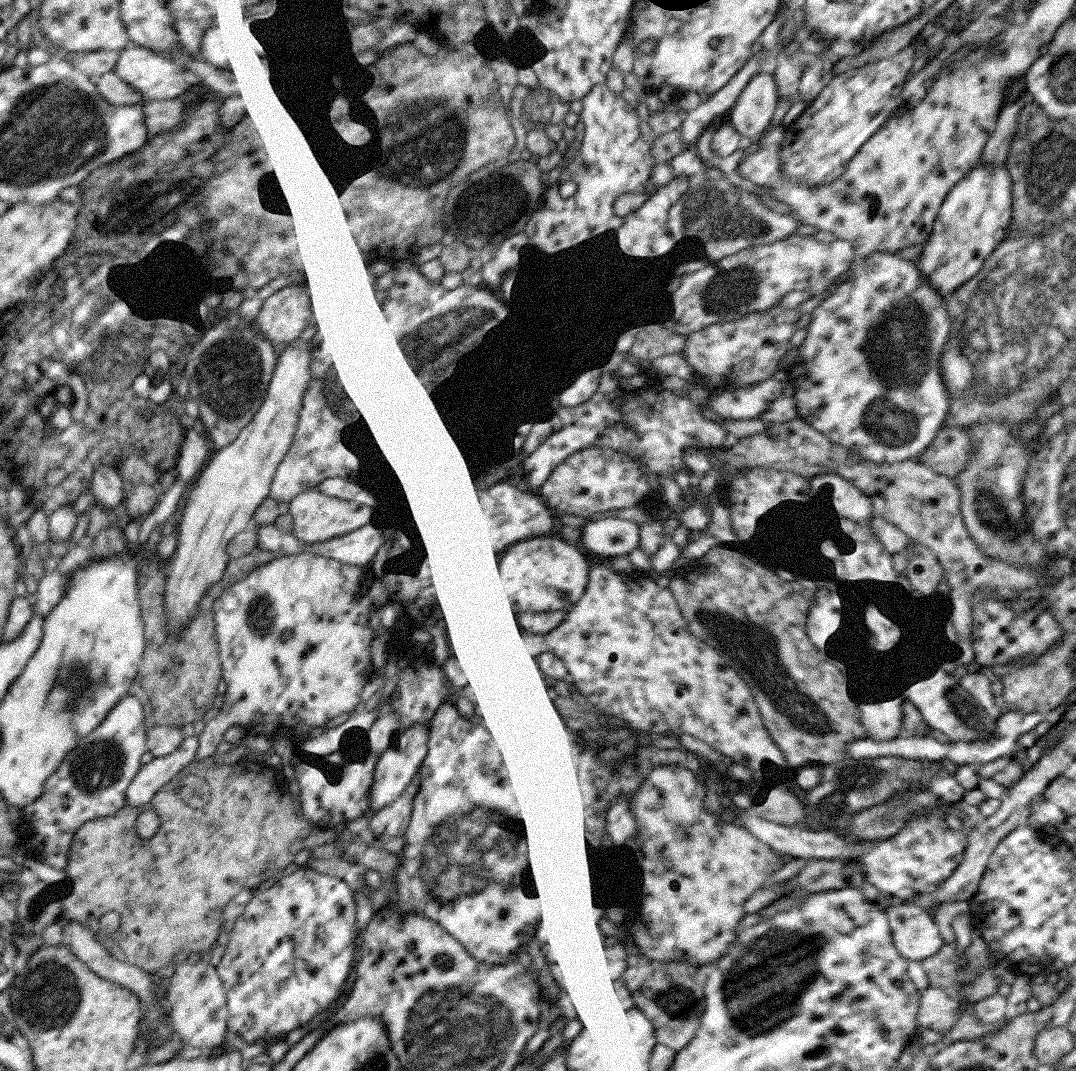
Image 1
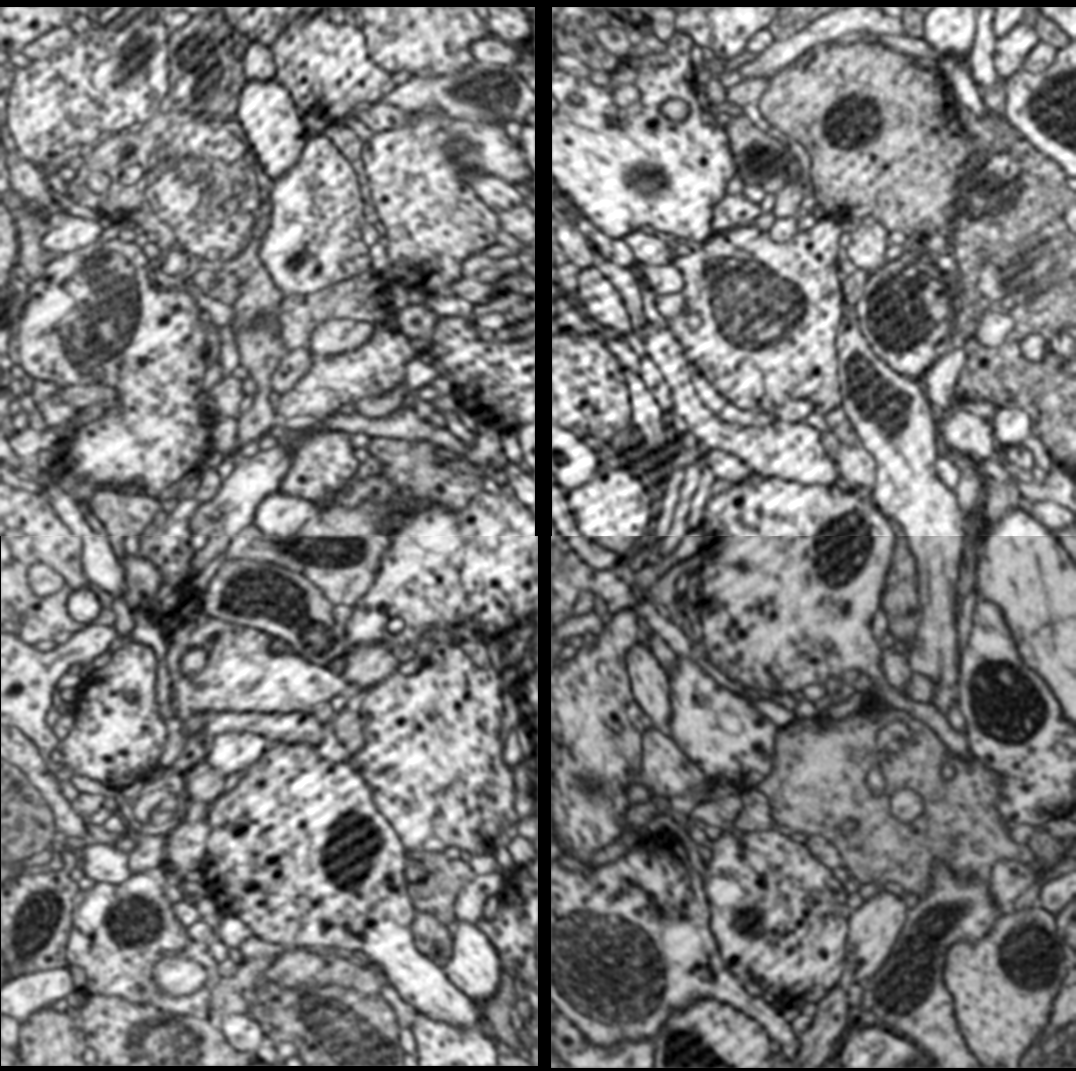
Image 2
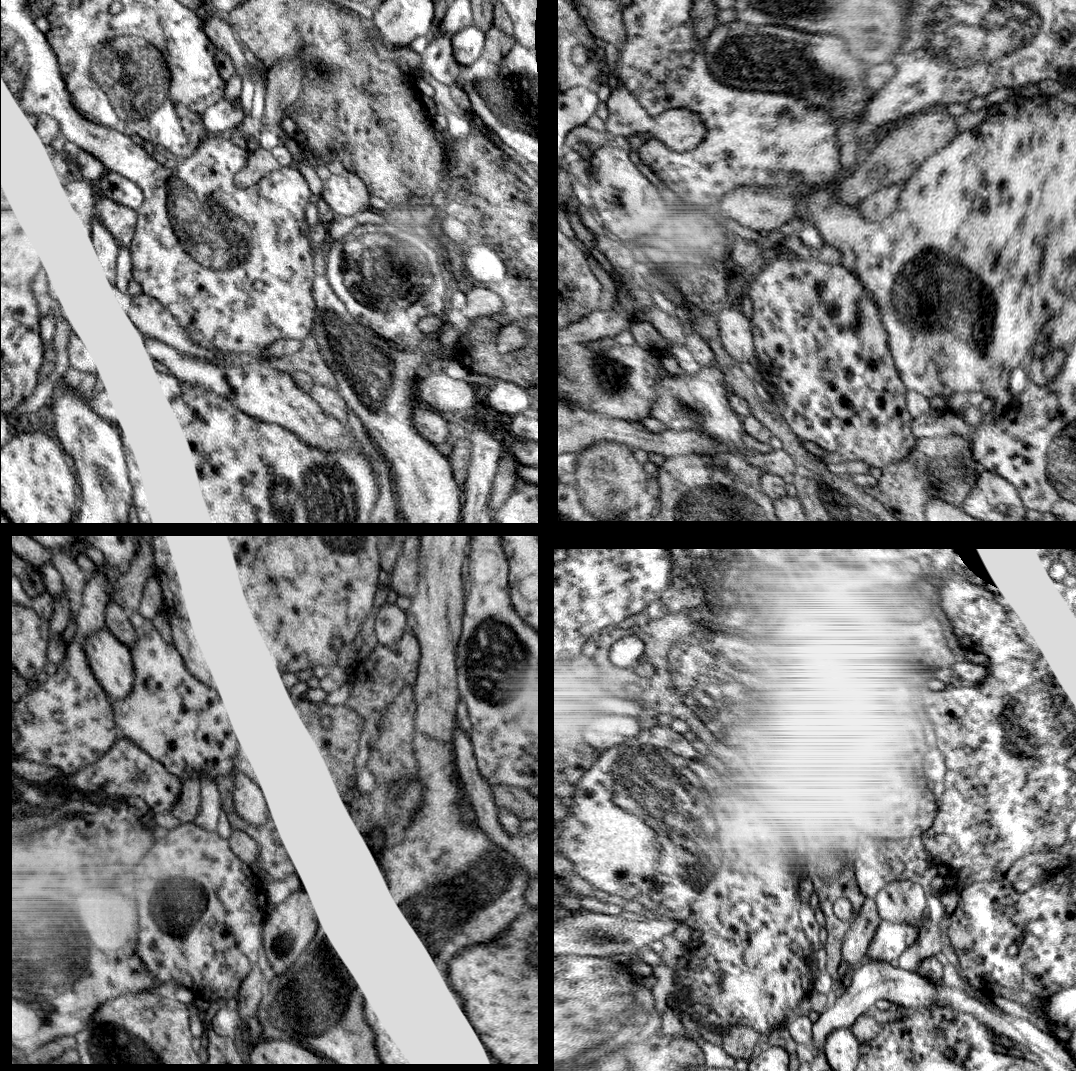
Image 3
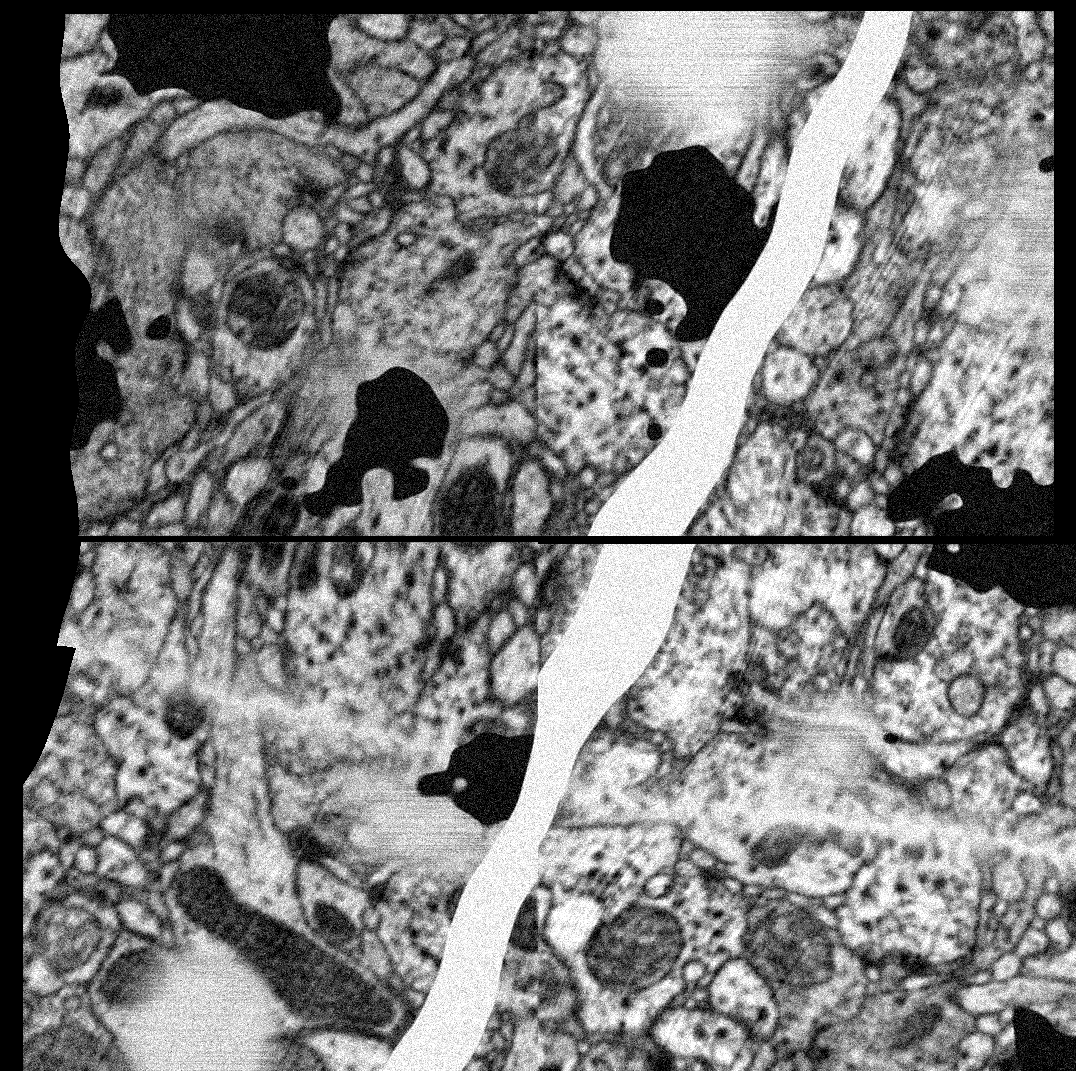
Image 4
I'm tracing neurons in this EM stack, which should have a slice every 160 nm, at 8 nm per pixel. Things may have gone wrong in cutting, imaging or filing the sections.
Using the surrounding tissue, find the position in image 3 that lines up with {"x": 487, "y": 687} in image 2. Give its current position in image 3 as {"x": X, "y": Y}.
{"x": 1060, "y": 131}

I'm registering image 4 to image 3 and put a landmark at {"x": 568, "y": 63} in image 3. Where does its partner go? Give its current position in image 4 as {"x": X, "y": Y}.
{"x": 1068, "y": 612}

